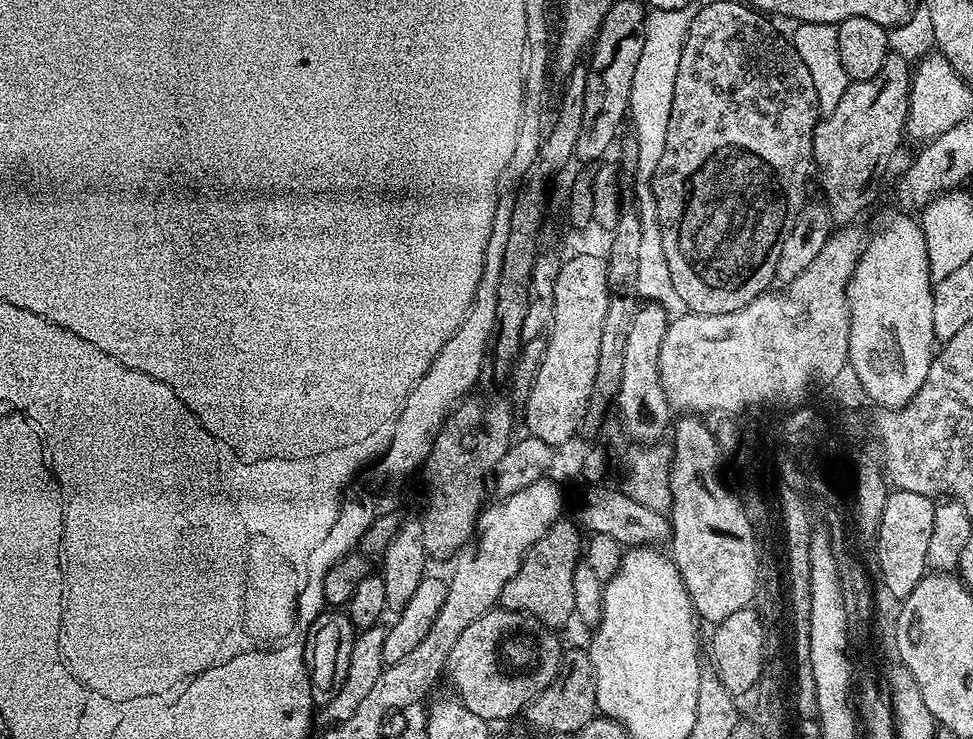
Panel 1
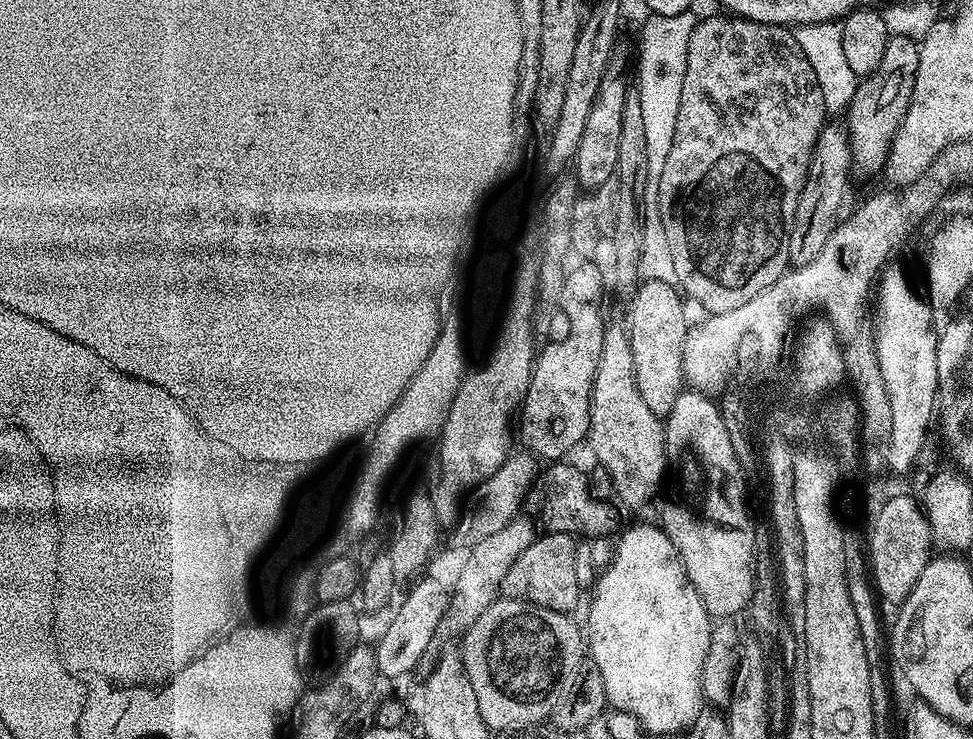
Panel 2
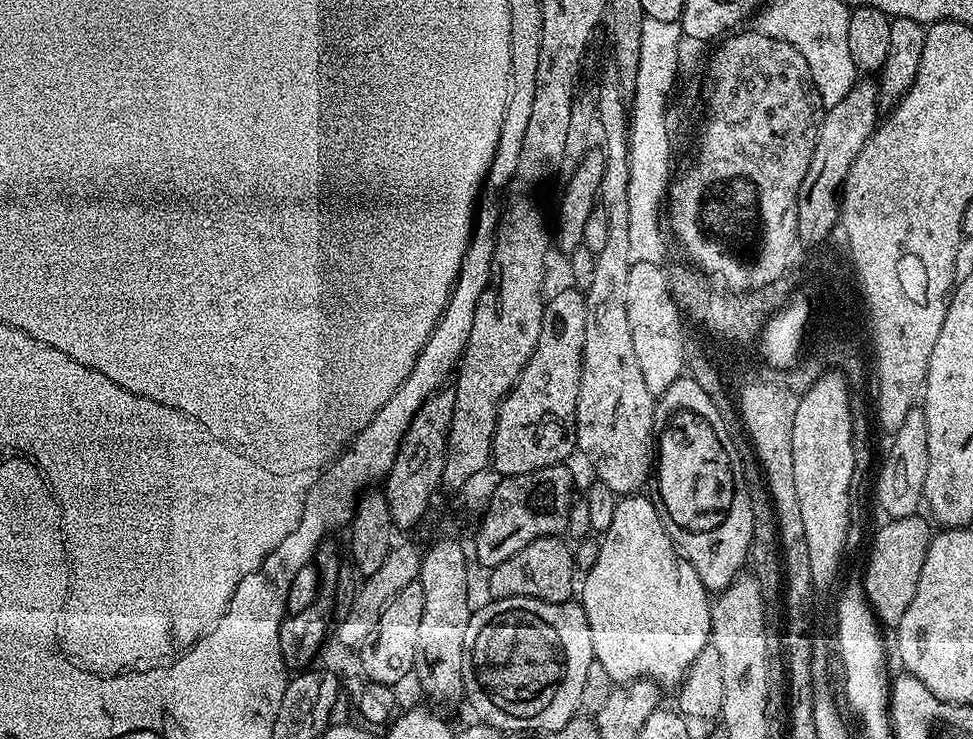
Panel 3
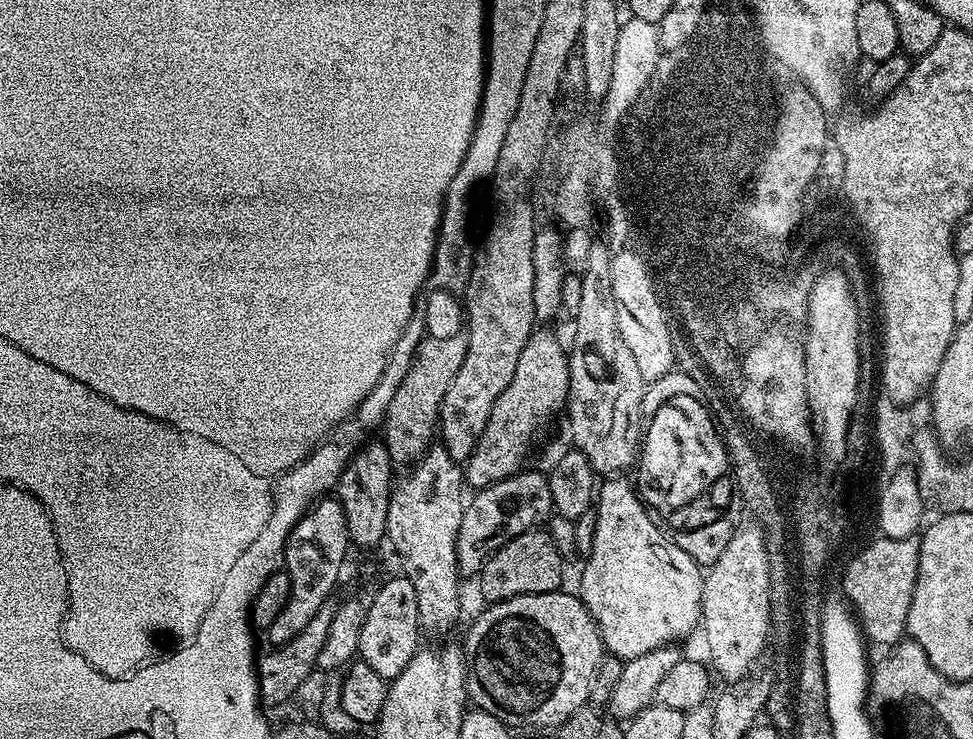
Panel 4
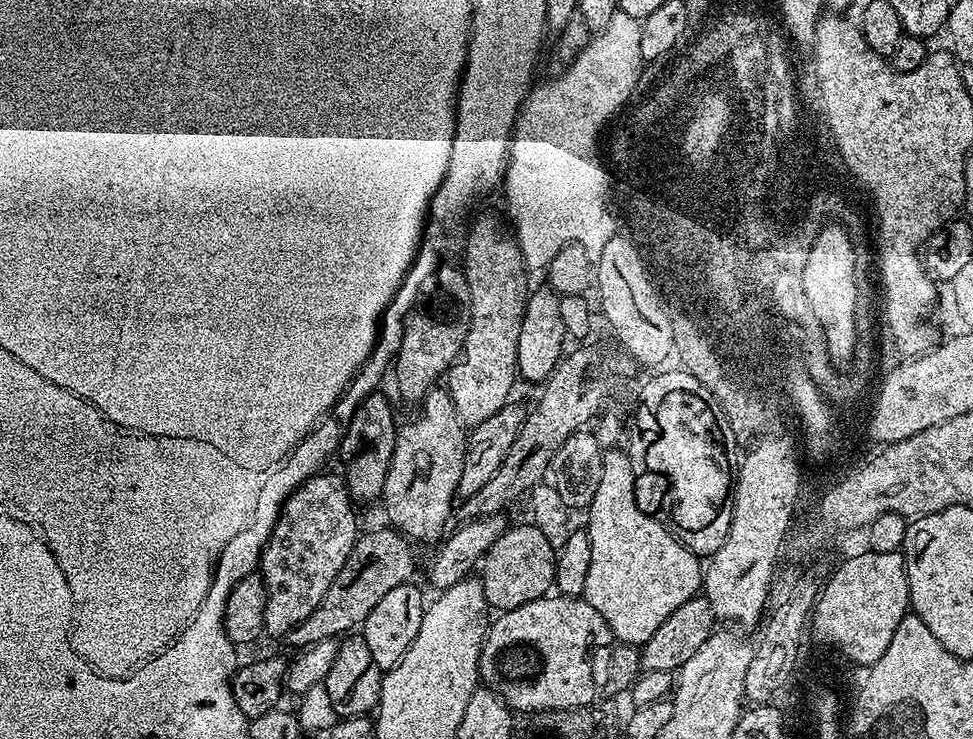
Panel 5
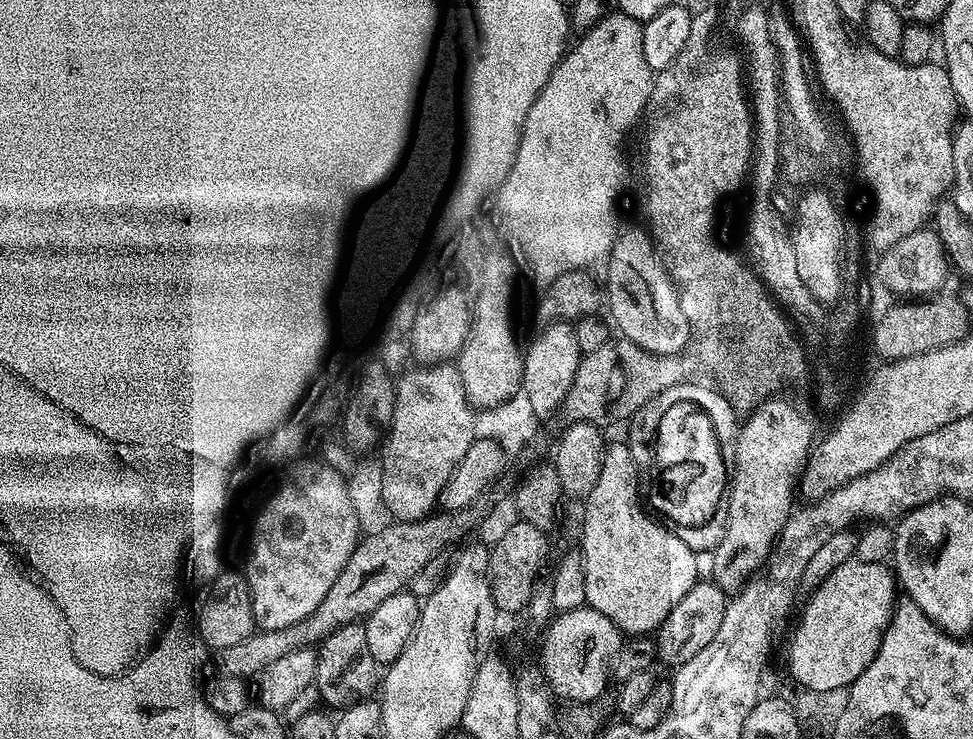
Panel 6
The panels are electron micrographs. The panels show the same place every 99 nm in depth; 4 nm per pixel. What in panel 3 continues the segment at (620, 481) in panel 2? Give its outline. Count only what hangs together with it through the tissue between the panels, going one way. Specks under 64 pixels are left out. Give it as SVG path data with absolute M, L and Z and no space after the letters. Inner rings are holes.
M612 212L612 236L607 236L608 248L595 253L596 265L594 266L594 282L590 282L590 286L586 290L586 330L584 331L584 355L582 357L582 370L580 371L580 389L578 390L578 402L576 403L576 448L586 459L592 463L595 479L603 482L606 486L610 486L610 490L614 490L617 494L636 494L641 491L640 488L644 483L650 480L650 464L648 468L648 447L653 447L654 432L652 436L652 402L654 396L646 388L646 382L642 379L642 369L638 367L637 355L634 354L634 343L631 338L631 330L629 319L627 318L626 306L626 290L628 282L628 269L630 267L630 236L624 236L624 232L632 233L630 230L630 222L624 224L624 212Z

